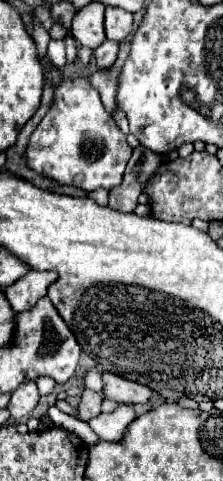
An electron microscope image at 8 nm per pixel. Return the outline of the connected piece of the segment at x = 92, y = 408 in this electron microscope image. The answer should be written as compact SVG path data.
M86 388L84 394L82 394L82 402L80 402L80 406L78 406L80 420L88 422L90 418L98 416L98 414L100 414L100 404L102 404L102 400L104 400L102 392L92 392L92 390Z

